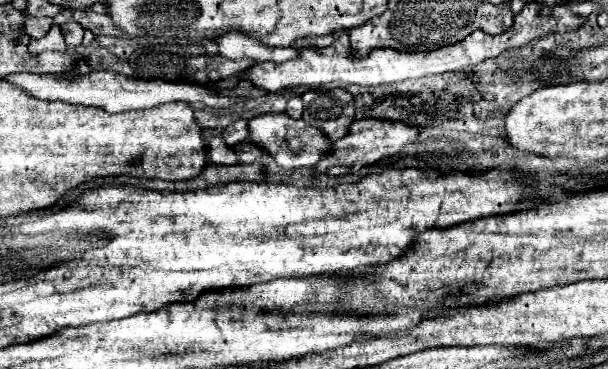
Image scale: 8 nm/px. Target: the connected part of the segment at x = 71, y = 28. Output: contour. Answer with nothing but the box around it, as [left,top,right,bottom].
[60,22,84,46]

